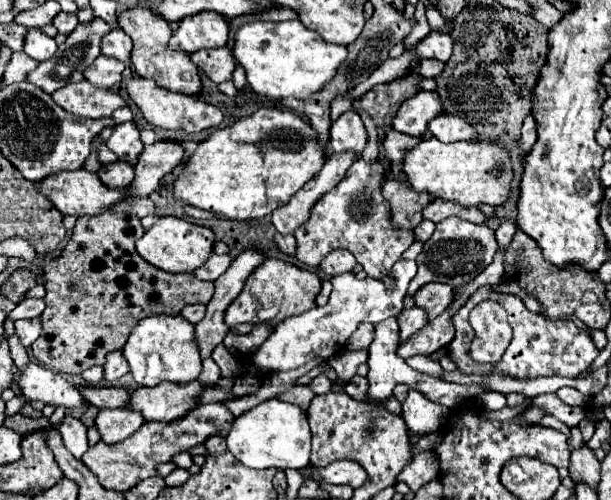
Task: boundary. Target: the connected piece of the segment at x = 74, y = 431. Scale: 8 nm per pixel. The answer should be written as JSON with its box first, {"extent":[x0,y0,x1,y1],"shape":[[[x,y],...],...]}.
{"extent":[56,416,88,458],"shape":[[[64,416],[62,422],[56,426],[56,430],[60,432],[64,446],[72,452],[74,458],[80,458],[88,450],[86,426],[82,420],[78,420],[74,416]]]}

